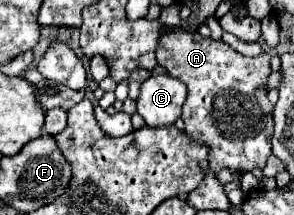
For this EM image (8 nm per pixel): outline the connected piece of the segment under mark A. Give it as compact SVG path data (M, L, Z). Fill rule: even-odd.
M164 29L164 35L158 41L156 51L158 65L168 69L168 75L180 79L188 87L188 97L182 107L182 121L186 125L186 135L196 143L208 147L210 171L232 169L238 173L252 171L254 167L264 167L266 159L272 153L272 103L268 101L268 75L270 71L270 55L262 53L258 57L244 57L234 51L224 41L214 41L210 37L202 37L198 31L182 31L182 29Z

